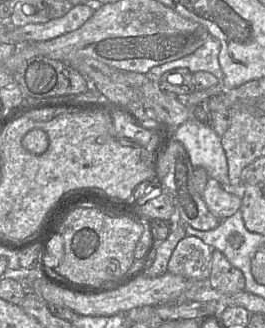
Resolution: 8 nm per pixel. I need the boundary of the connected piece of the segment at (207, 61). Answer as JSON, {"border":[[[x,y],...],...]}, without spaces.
{"border":[[[210,35],[204,45],[194,53],[153,67],[146,75],[152,80],[158,81],[160,76],[170,70],[187,68],[192,74],[199,71],[211,73],[220,83],[223,78],[223,72],[218,61],[220,50],[221,44],[219,40]]]}

